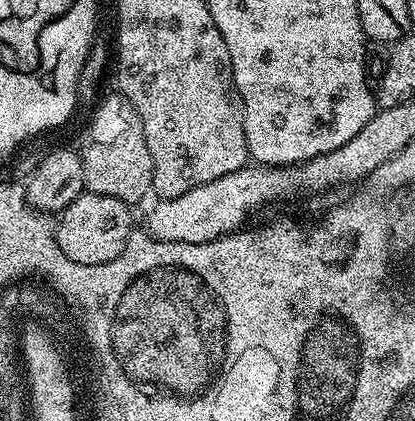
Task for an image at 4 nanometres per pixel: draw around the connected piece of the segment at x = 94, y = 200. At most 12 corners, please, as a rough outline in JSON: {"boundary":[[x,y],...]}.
{"boundary":[[83,190],[57,217],[74,262],[111,262],[132,235],[131,205]]}

